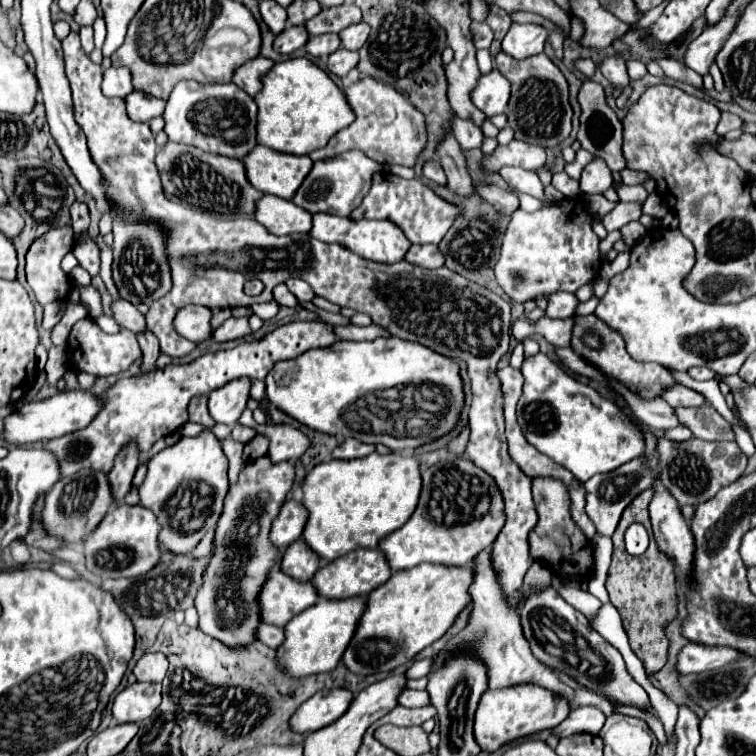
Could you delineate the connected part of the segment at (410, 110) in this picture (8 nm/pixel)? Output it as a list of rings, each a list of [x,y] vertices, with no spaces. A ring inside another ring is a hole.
[[[364,77],[364,79],[344,87],[344,93],[346,93],[350,107],[356,113],[356,121],[348,129],[340,131],[340,135],[334,135],[324,149],[310,153],[310,159],[320,161],[320,159],[336,157],[350,149],[358,149],[358,151],[366,153],[370,159],[378,161],[380,165],[394,163],[394,165],[414,167],[418,155],[424,151],[426,141],[428,141],[424,115],[416,107],[412,107],[406,101],[406,97],[402,93],[398,93],[394,87],[388,87],[372,77]],[[376,109],[390,109],[390,115],[380,115],[380,113],[376,113]]]

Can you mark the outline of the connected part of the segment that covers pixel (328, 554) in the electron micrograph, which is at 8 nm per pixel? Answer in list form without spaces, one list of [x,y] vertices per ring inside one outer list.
[[[370,453],[368,457],[362,459],[350,459],[350,461],[332,459],[330,463],[320,463],[306,475],[302,483],[304,491],[302,503],[310,511],[302,539],[320,555],[322,563],[334,561],[358,547],[374,549],[378,547],[380,539],[400,529],[410,519],[410,515],[416,509],[420,489],[422,489],[422,477],[416,457],[404,457],[400,453],[388,453],[388,455]]]

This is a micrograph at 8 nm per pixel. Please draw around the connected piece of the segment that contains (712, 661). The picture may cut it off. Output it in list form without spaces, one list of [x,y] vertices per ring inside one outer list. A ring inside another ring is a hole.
[[[688,643],[678,653],[676,671],[680,675],[702,673],[702,671],[710,671],[710,669],[722,667],[724,663],[736,661],[740,657],[742,657],[740,651],[736,651],[732,647],[706,647],[706,645]]]

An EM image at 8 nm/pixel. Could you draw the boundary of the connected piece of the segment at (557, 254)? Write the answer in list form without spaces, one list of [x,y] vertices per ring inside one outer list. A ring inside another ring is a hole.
[[[502,167],[502,179],[512,185],[516,191],[530,193],[544,201],[544,209],[536,213],[516,213],[508,225],[502,245],[502,257],[496,263],[496,281],[510,295],[512,301],[524,303],[536,299],[538,295],[552,295],[556,291],[574,293],[582,285],[590,283],[598,275],[600,253],[598,253],[598,235],[592,231],[592,215],[580,203],[576,211],[574,199],[548,201],[544,197],[544,187],[537,173],[526,171],[522,167]]]

